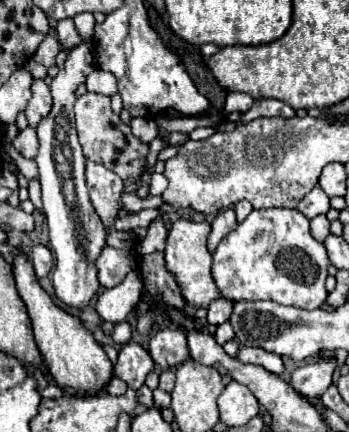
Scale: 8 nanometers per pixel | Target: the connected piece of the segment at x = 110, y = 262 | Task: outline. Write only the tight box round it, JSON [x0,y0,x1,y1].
[96,246,134,288]

